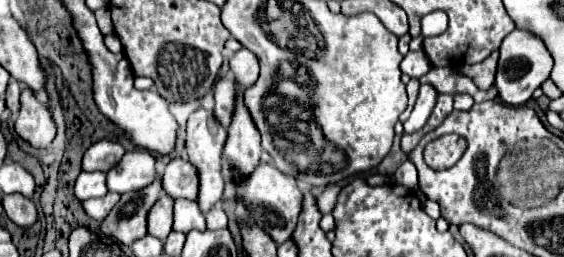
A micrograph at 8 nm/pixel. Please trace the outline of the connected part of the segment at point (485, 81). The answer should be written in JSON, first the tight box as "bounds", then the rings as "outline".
{"bounds":[460,52,498,88],"outline":[[[492,52],[484,62],[464,66],[460,72],[468,78],[474,80],[478,88],[490,88],[494,84],[494,74],[496,74],[496,62],[498,62],[498,52]]]}

